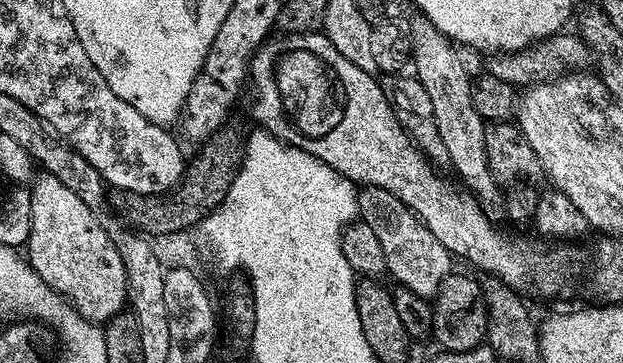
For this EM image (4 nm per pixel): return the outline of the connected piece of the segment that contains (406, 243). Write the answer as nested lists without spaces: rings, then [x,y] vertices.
[[[368,185],[358,189],[358,212],[361,220],[372,227],[376,239],[380,239],[380,248],[384,251],[386,260],[386,273],[394,276],[399,286],[410,288],[420,297],[433,298],[442,280],[449,277],[452,272],[452,255],[428,231],[428,227],[406,206],[383,189],[377,189],[375,185]]]

